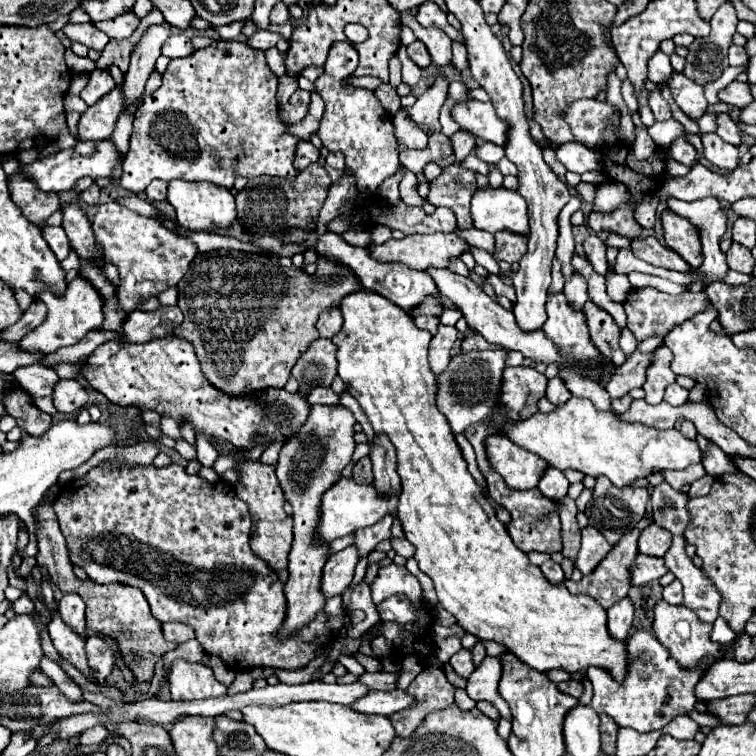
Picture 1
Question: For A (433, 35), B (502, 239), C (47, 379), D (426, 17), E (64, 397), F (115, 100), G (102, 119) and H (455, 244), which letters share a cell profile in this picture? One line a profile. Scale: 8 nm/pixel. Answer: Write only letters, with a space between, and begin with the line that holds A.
A
B
C
D
E
F G
H

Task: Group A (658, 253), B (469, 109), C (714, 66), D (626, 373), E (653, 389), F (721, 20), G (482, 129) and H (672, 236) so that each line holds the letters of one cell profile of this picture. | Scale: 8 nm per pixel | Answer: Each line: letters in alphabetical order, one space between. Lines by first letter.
A
B G
C F
D
E
H

